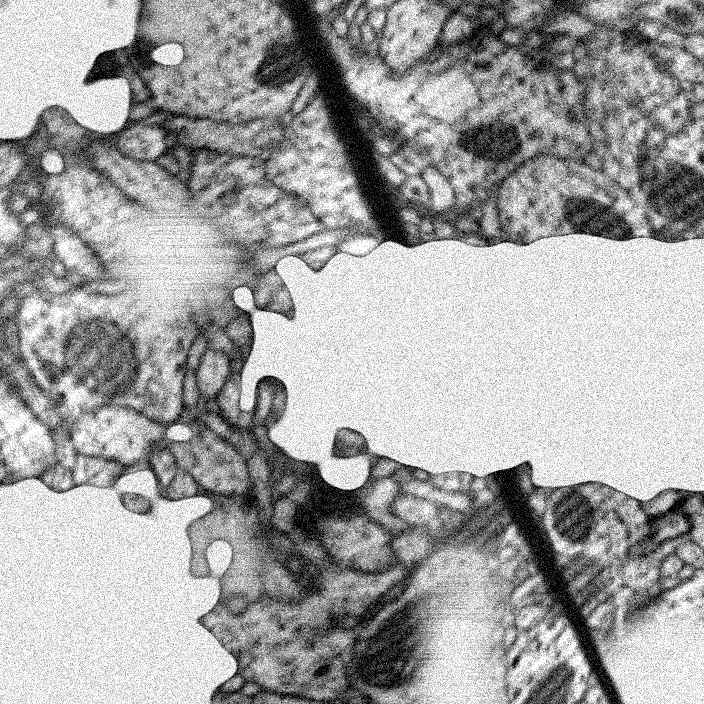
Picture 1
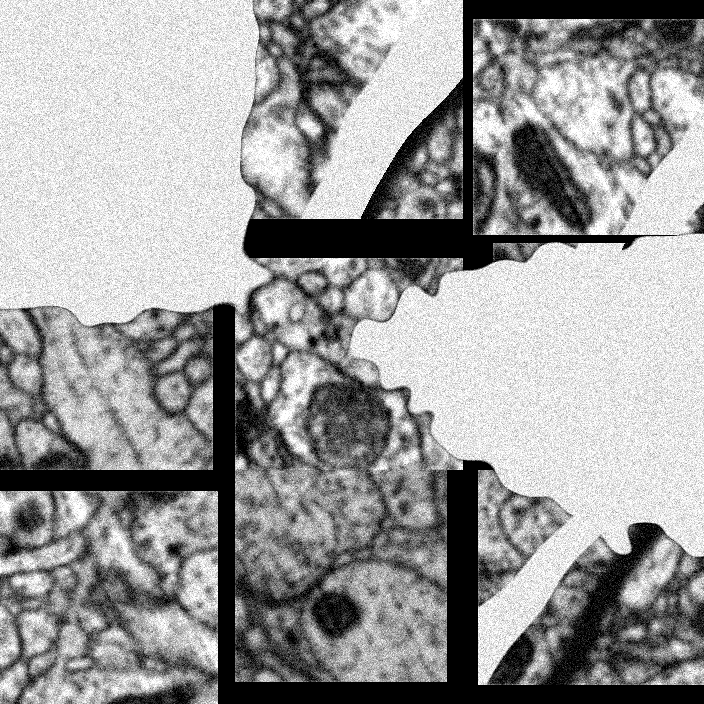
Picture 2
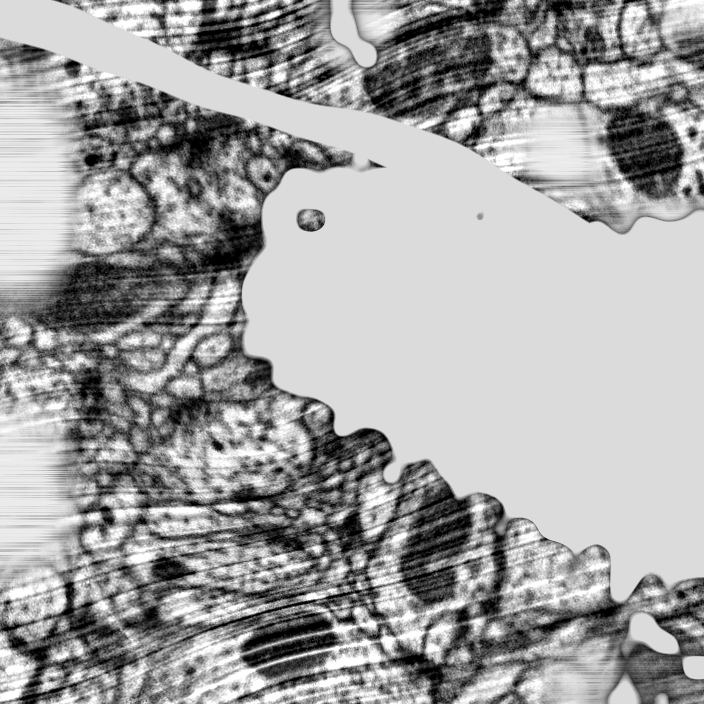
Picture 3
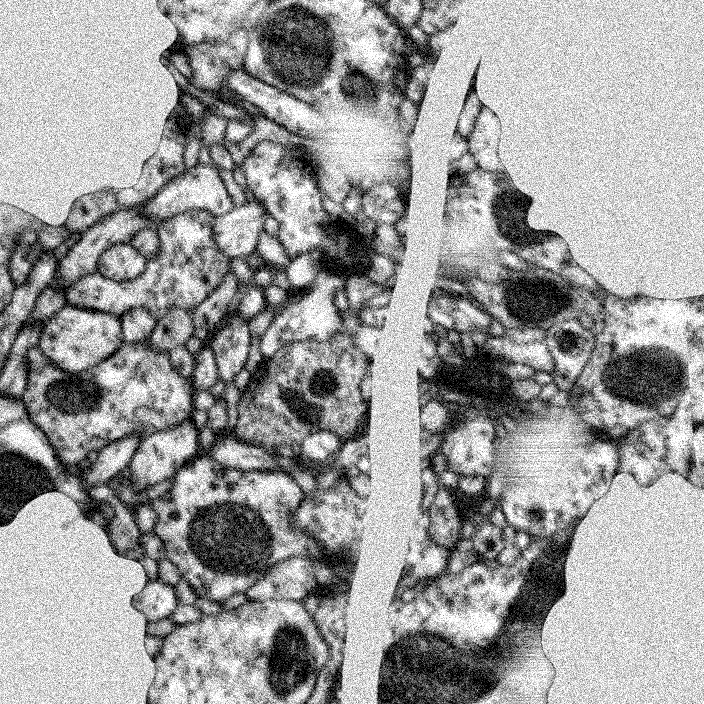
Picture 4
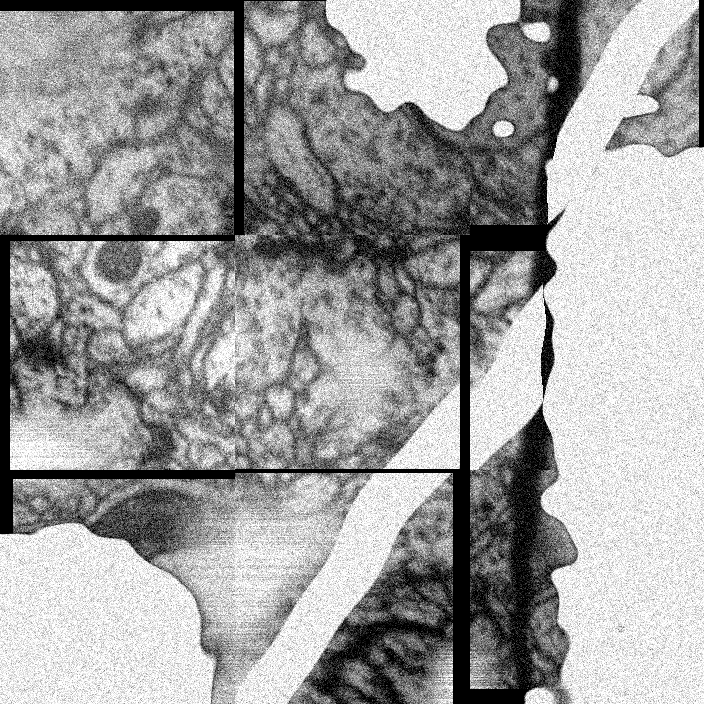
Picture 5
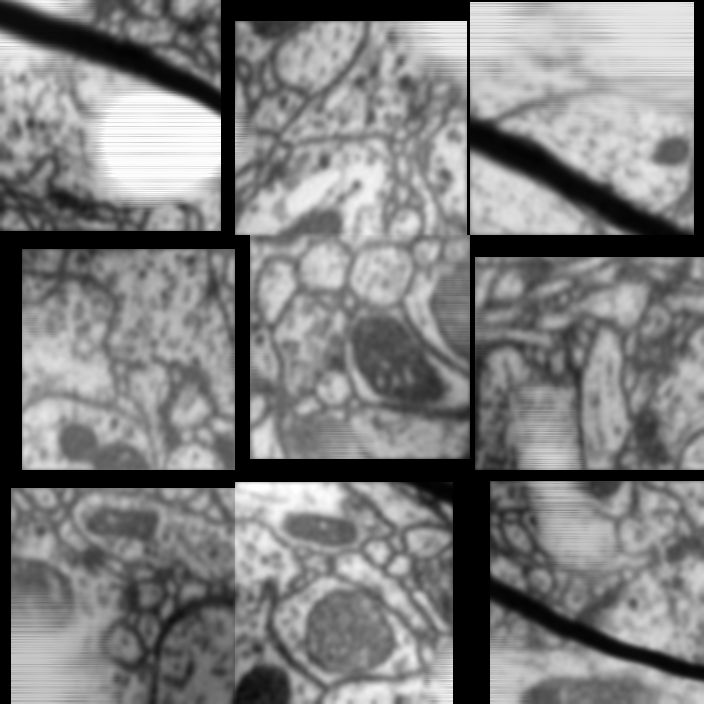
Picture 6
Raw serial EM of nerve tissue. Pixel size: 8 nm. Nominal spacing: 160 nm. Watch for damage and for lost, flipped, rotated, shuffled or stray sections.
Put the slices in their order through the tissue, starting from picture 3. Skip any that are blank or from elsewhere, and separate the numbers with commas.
3, 5, 6, 2, 1, 4

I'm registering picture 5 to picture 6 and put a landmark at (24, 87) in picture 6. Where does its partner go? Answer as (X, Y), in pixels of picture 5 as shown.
(419, 320)

